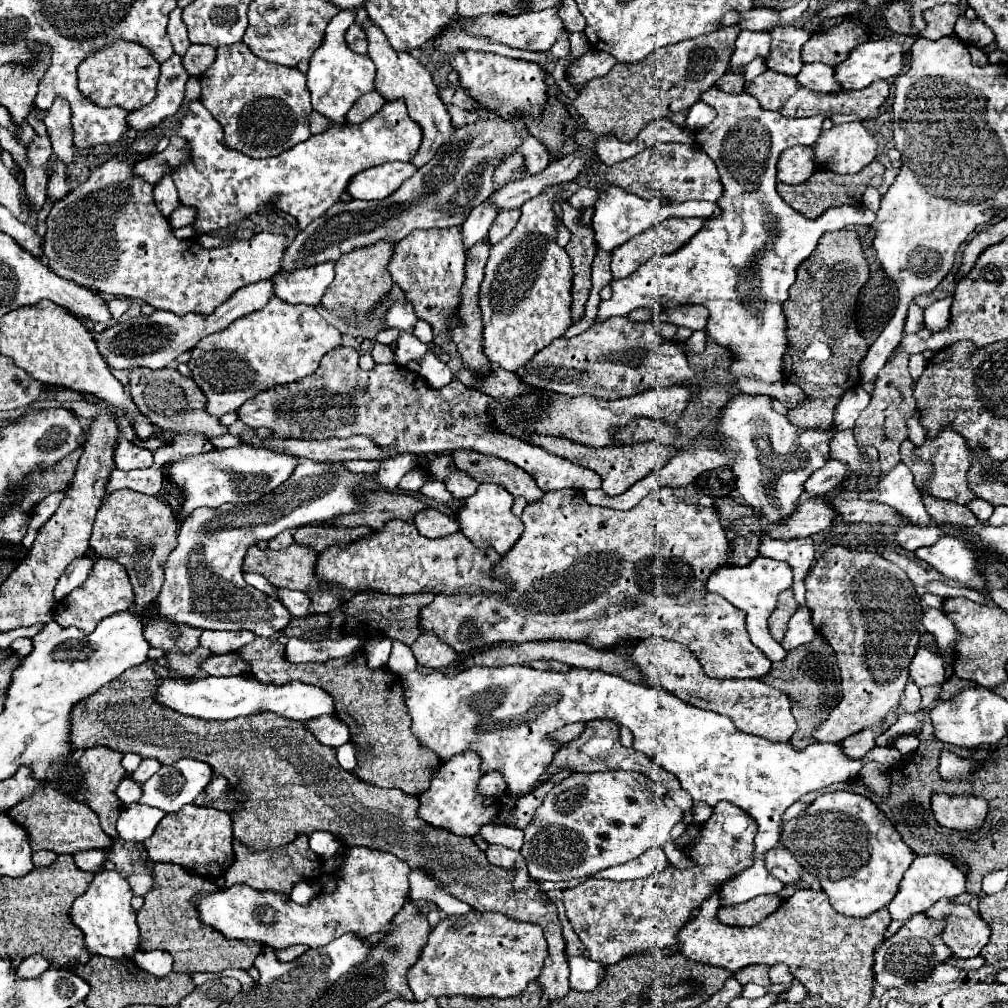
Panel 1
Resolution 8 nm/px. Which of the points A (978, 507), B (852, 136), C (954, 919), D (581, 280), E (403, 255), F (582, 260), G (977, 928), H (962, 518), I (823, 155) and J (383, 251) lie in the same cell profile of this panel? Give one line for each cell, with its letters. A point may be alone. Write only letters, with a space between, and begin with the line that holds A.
A
B I
C G
D F
E
H
J

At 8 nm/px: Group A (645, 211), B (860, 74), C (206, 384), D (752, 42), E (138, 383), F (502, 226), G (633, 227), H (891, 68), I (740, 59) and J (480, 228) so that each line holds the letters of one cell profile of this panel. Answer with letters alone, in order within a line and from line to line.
A G
B H
C
D I
E
F
J

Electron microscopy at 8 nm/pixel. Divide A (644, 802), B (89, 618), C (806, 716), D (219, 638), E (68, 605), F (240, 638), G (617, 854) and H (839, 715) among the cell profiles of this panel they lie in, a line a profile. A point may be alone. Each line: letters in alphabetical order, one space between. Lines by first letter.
A G
B E
C
D F
H

